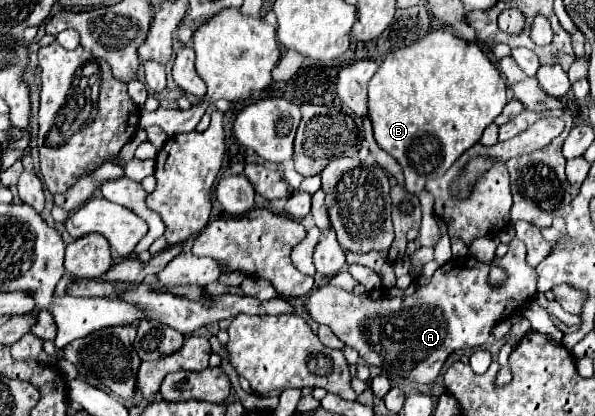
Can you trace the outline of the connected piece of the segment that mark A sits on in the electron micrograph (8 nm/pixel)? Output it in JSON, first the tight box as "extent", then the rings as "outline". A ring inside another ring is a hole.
{"extent":[304,239,536,385],"outline":[[[514,239],[508,253],[498,259],[496,265],[502,265],[508,273],[508,279],[502,287],[490,287],[488,285],[488,271],[490,263],[480,263],[472,257],[454,257],[448,263],[444,263],[430,279],[414,279],[414,283],[402,291],[398,287],[378,287],[372,291],[366,291],[364,295],[352,295],[350,291],[336,287],[336,285],[322,285],[314,289],[306,299],[304,299],[304,309],[310,313],[310,317],[320,323],[328,325],[332,333],[344,341],[348,347],[356,349],[360,357],[368,365],[384,367],[388,373],[406,377],[416,383],[426,383],[432,385],[434,379],[438,377],[446,357],[452,351],[460,349],[476,349],[486,343],[490,337],[490,331],[496,323],[502,319],[510,317],[512,311],[520,311],[528,299],[536,295],[536,271],[526,263],[526,247],[520,243],[520,239]]]}

